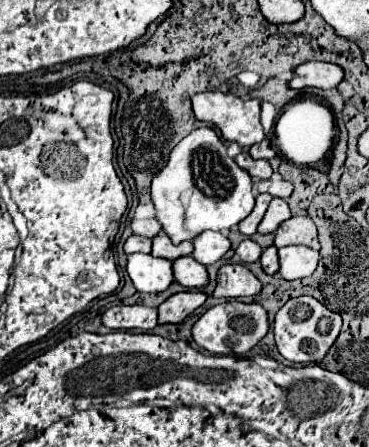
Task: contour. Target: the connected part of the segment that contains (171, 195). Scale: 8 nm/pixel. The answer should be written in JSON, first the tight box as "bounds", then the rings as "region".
{"bounds":[152,128,254,244],"region":[[[196,128],[170,154],[168,164],[152,180],[152,202],[164,232],[174,244],[194,240],[204,230],[228,232],[254,208],[252,180],[226,154],[224,142],[212,128]]]}

